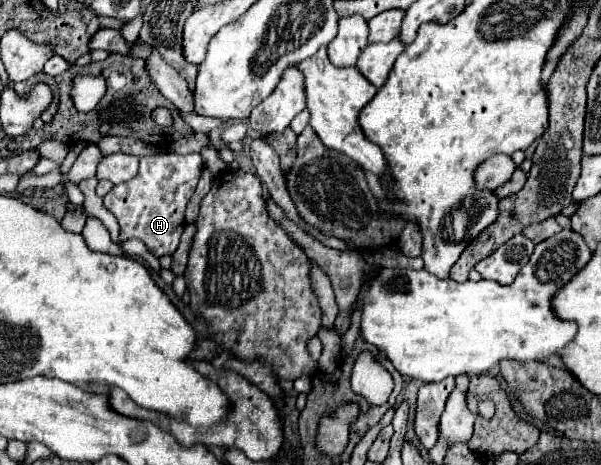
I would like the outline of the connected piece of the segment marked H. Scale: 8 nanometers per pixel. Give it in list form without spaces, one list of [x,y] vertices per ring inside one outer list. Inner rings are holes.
[[[159,154],[141,158],[137,176],[129,182],[113,186],[113,190],[103,198],[105,208],[117,218],[121,226],[123,240],[137,238],[153,256],[171,256],[183,234],[185,206],[197,188],[201,170],[203,160],[199,154]]]

